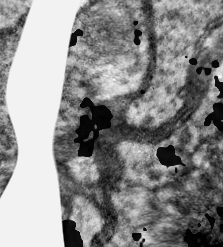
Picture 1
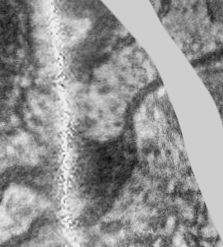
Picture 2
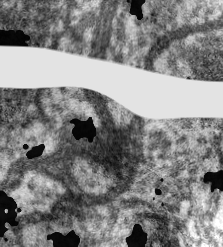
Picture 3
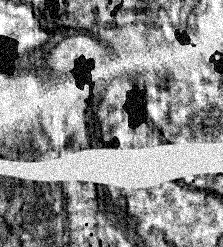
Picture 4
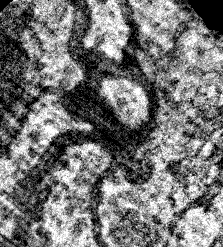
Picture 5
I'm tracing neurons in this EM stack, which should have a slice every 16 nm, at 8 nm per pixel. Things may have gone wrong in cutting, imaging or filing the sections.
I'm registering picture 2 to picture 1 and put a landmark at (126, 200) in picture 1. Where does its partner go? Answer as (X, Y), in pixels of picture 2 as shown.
(26, 150)

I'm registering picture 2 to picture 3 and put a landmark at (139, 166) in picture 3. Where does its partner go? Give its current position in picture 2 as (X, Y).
(133, 173)

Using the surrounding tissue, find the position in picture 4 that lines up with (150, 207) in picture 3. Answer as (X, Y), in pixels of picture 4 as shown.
(132, 22)

